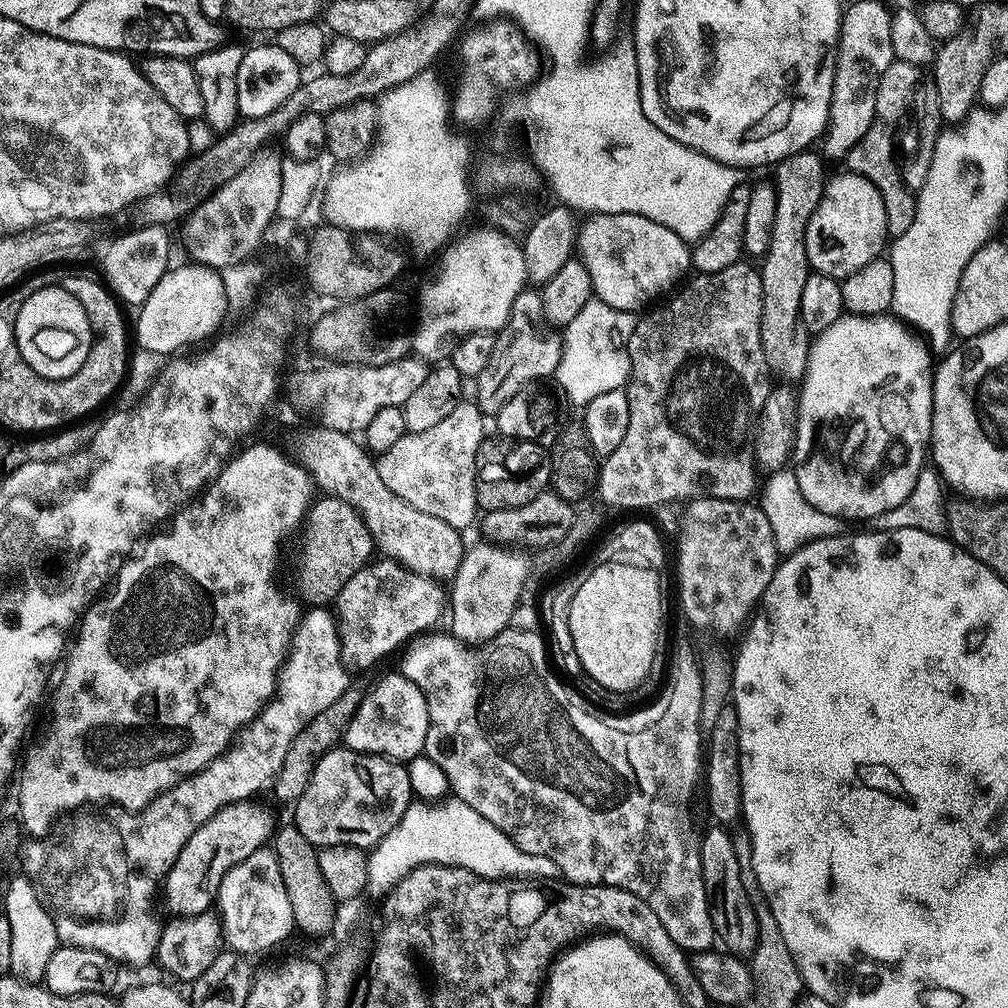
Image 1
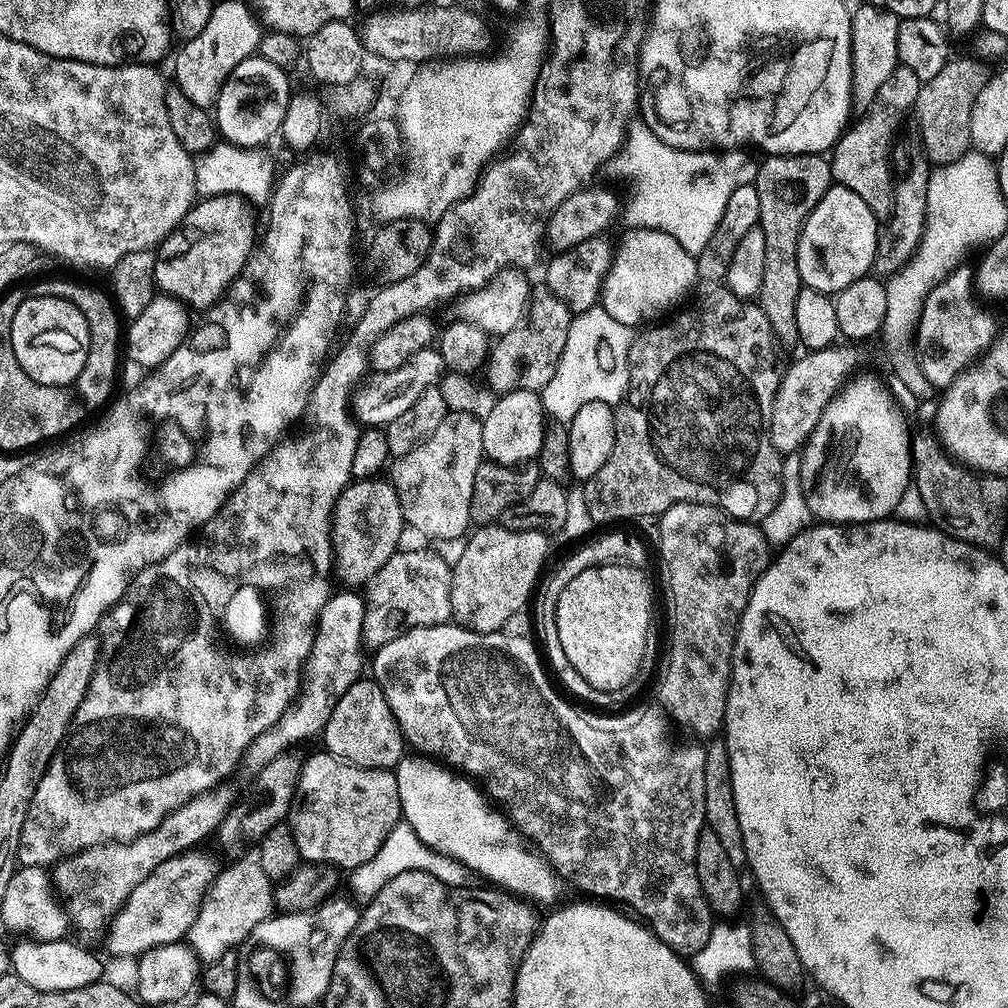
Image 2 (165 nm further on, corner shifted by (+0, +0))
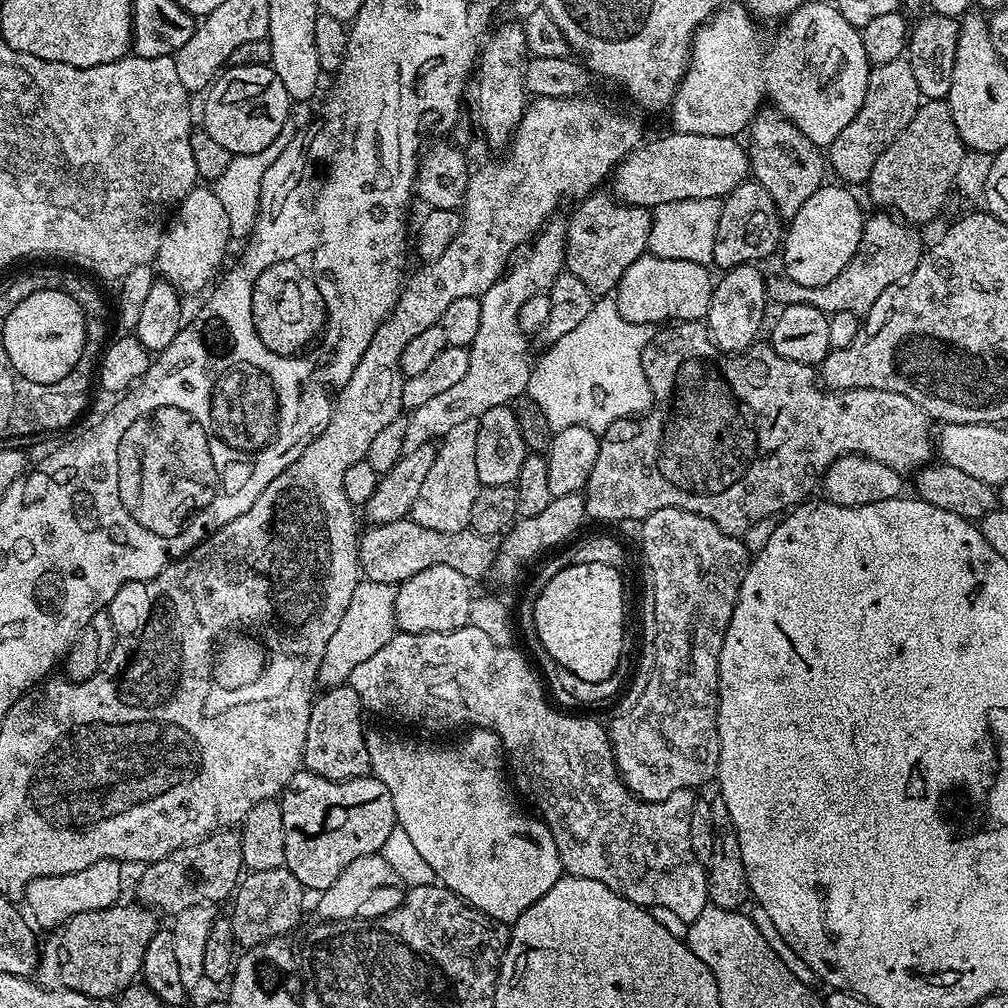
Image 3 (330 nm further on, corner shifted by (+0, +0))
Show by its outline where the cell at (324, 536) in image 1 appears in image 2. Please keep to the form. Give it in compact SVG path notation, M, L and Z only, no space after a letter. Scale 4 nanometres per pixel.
M388 478L353 479L336 503L333 523L334 570L339 583L341 580L344 586L367 585L401 547L400 535L406 532L396 485Z

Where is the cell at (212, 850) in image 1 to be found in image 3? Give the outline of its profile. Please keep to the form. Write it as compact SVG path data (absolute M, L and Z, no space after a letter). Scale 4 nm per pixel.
M117 902L110 908L71 916L40 948L35 979L43 988L69 988L87 996L116 998L141 975L146 946L158 930L157 913L139 903Z

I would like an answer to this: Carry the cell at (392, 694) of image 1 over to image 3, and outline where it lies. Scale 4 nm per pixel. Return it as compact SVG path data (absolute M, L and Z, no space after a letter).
M347 684L321 691L313 699L310 726L306 726L303 767L327 780L353 780L369 775L372 763L368 753L364 716L366 712L358 694L354 694L354 690Z

